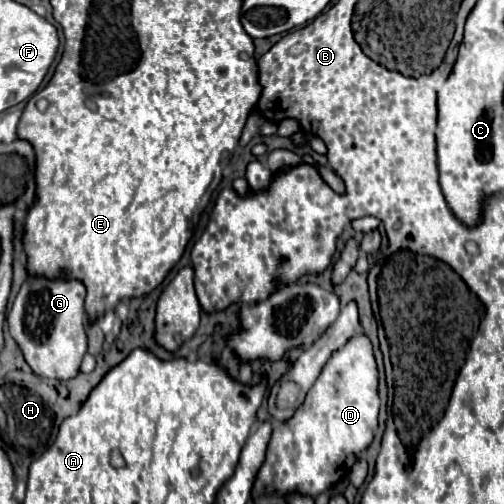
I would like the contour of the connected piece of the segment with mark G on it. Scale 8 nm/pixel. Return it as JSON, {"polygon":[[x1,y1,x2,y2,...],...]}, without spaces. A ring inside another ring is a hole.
{"polygon":[[27,279,7,315,9,333,21,347,29,367,49,379,73,379,87,351,85,335,85,287,79,281]]}

